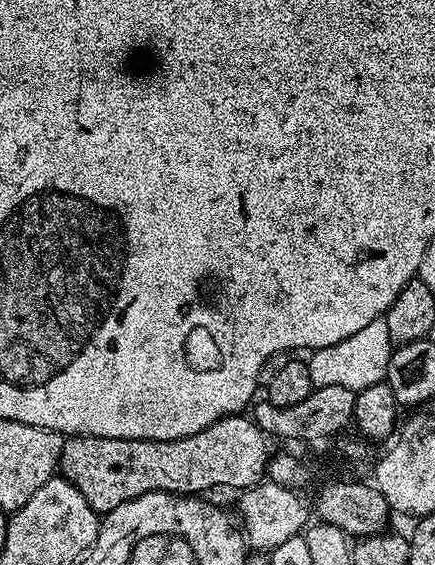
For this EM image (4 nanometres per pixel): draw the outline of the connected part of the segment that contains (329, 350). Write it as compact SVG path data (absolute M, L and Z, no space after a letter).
M375 318L361 331L354 332L354 336L346 336L346 340L338 340L338 344L311 351L307 364L312 385L341 386L357 392L372 387L387 377L393 349L394 344L390 340L390 332L384 318Z

